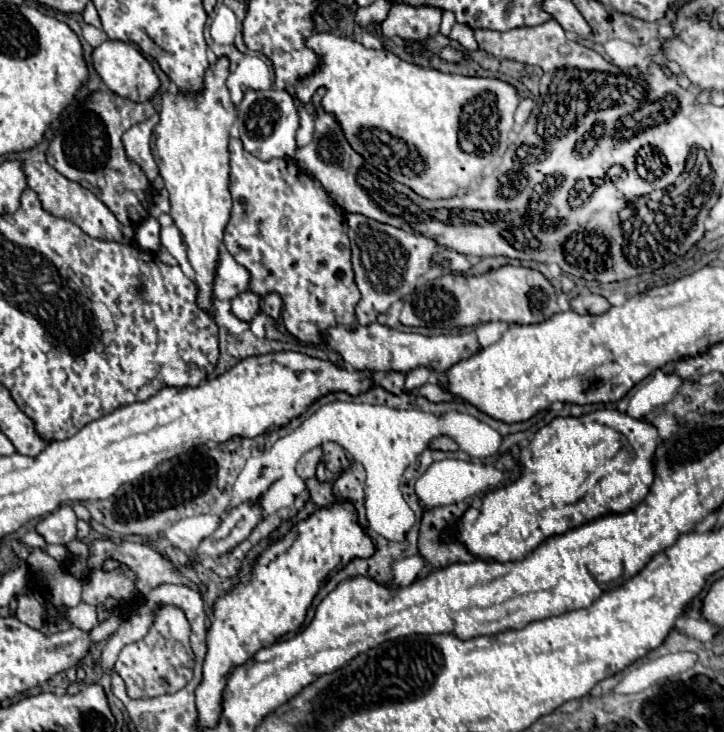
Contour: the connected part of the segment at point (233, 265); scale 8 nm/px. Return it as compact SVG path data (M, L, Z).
M224 248L220 250L216 274L212 282L212 296L214 300L232 300L236 294L248 290L250 274L242 268Z

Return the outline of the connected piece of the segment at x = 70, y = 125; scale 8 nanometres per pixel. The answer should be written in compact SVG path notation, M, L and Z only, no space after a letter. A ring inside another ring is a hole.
M110 90L90 92L82 100L74 100L58 118L58 130L48 144L48 164L52 164L62 176L80 186L88 188L100 202L104 202L110 212L122 222L136 228L142 220L150 216L152 192L150 180L144 176L142 168L126 158L122 146L122 134L134 124L144 122L154 114L150 100L132 102L120 98ZM124 186L124 192L118 190Z

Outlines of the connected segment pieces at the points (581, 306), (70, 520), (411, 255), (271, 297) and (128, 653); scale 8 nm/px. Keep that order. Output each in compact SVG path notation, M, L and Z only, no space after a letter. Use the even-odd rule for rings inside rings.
M576 296L572 300L572 310L578 312L578 314L604 314L608 312L610 308L610 302L602 296Z
M60 506L56 512L48 514L36 526L36 532L46 540L46 544L66 546L76 538L76 514L70 506Z
M348 214L346 218L348 218L348 238L352 242L354 280L362 294L354 312L358 324L368 326L374 324L376 318L384 314L394 302L402 300L414 290L416 280L430 268L430 258L440 246L426 236L410 234L360 214Z
M268 294L264 298L264 314L268 314L272 320L280 320L280 308L282 308L282 300L278 294Z
M162 606L156 612L154 624L146 638L122 648L114 670L126 682L130 698L156 698L168 692L178 692L192 680L194 654L190 648L190 624L184 612L176 606Z

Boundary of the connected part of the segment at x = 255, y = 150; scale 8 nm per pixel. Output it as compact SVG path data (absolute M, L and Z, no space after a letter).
M246 90L238 106L240 140L244 150L260 160L292 158L296 150L294 134L298 130L298 112L294 98L286 90Z

